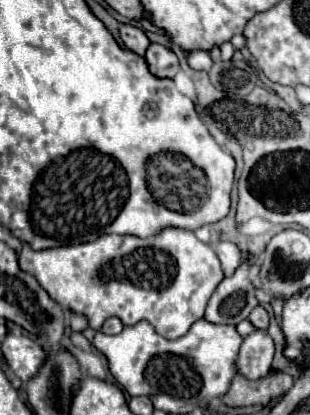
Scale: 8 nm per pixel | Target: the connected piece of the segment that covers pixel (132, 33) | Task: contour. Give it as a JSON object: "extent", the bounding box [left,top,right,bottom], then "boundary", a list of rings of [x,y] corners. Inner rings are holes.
{"extent":[119,25,149,57],"boundary":[[[121,25],[119,27],[119,35],[121,35],[121,41],[127,49],[131,49],[133,53],[137,53],[139,57],[145,55],[147,47],[149,47],[149,39],[145,37],[145,33],[133,25]]]}

